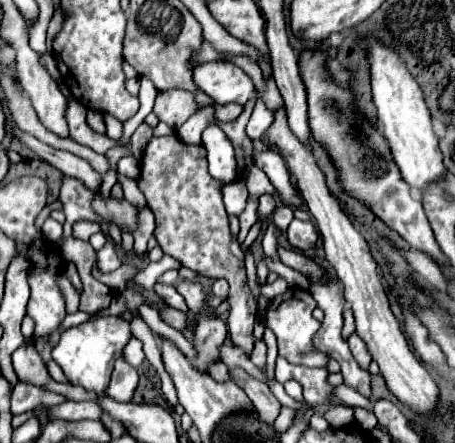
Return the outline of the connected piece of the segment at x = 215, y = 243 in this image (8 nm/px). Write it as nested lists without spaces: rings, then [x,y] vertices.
[[[176,135],[154,137],[140,161],[140,181],[138,187],[146,197],[148,207],[156,215],[154,237],[164,253],[178,259],[184,267],[196,269],[212,279],[224,277],[230,283],[230,315],[228,333],[234,345],[252,351],[254,335],[252,325],[256,317],[256,301],[246,281],[244,251],[238,237],[230,233],[228,213],[222,203],[222,183],[212,179],[206,165],[204,145],[186,145]]]

